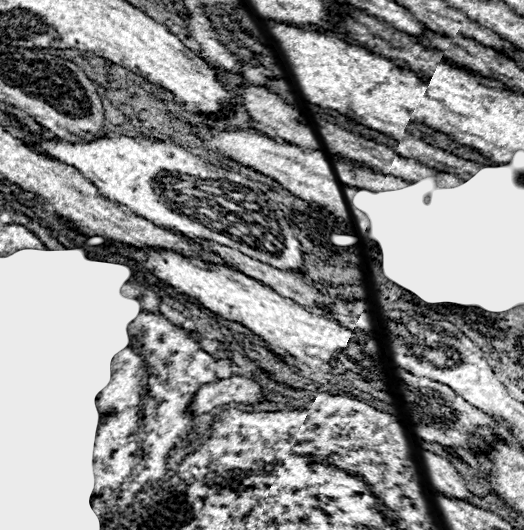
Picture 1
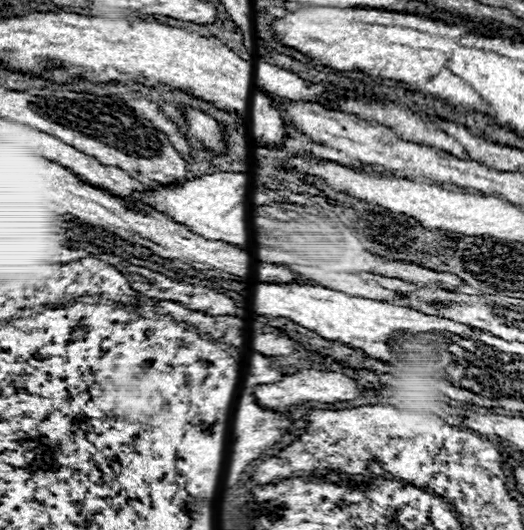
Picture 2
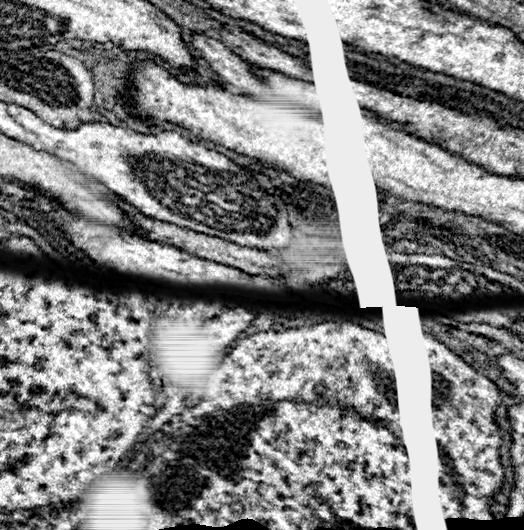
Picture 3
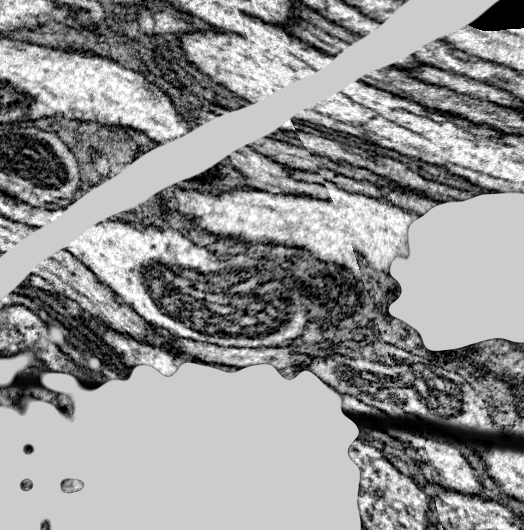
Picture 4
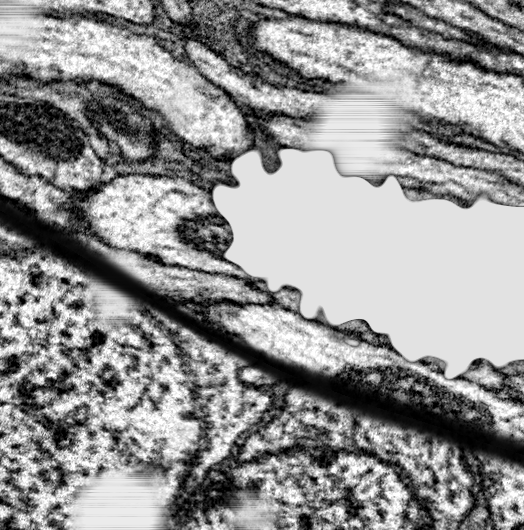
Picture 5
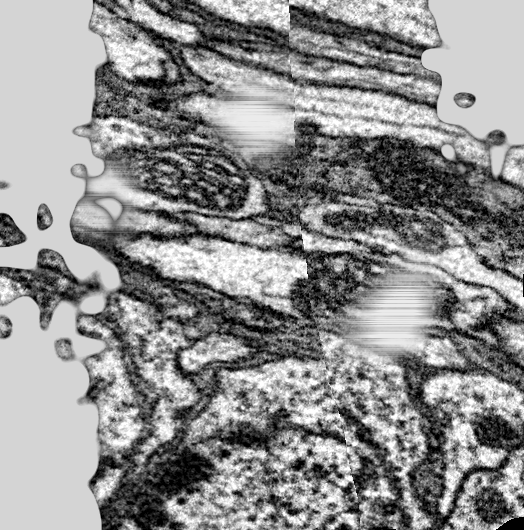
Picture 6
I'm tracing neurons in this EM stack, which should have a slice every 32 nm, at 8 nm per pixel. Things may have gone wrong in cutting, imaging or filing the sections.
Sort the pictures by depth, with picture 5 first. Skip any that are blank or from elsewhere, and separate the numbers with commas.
5, 2, 6, 1, 4, 3

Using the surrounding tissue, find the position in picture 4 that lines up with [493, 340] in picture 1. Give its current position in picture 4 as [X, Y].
[494, 392]

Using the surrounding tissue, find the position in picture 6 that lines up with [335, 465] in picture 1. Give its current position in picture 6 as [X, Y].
[327, 431]

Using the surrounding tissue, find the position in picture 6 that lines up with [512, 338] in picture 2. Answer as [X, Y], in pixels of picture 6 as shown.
[420, 259]

